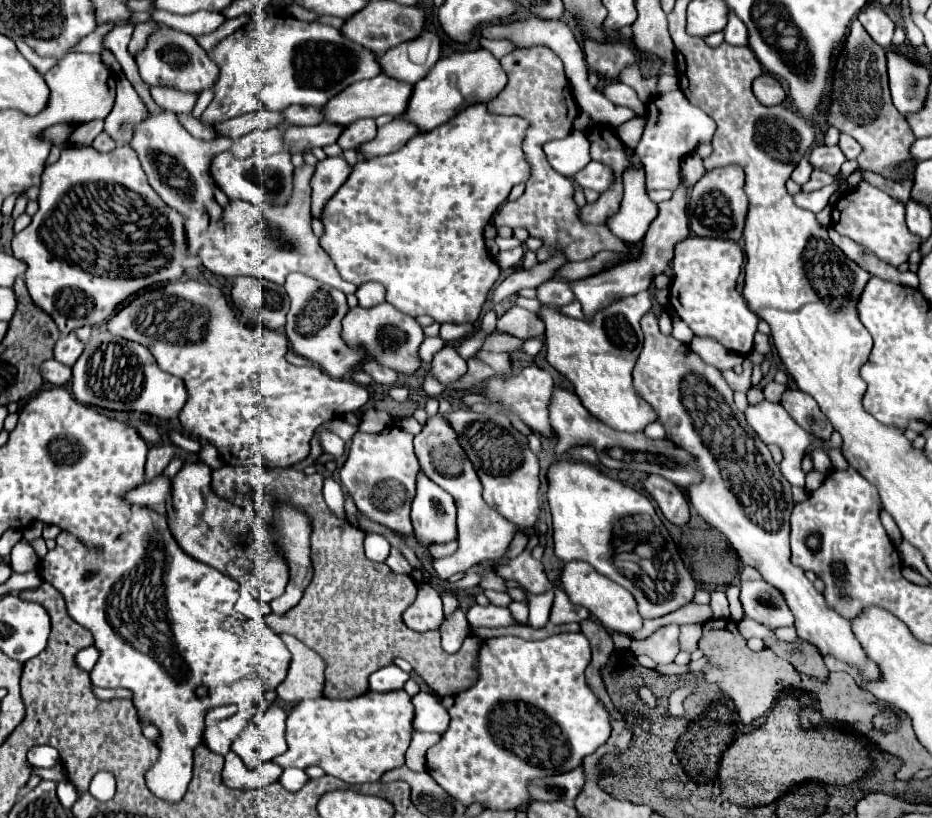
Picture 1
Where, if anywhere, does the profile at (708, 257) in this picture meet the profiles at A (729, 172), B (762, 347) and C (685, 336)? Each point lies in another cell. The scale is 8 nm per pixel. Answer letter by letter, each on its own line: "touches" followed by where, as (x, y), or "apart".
A: touches (716, 237)
B: touches (753, 340)
C: touches (688, 326)

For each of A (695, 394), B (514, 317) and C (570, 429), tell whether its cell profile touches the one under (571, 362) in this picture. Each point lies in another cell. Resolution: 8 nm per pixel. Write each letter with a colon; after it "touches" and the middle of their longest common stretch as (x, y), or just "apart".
A: touches (634, 366)
B: touches (543, 321)
C: touches (599, 419)

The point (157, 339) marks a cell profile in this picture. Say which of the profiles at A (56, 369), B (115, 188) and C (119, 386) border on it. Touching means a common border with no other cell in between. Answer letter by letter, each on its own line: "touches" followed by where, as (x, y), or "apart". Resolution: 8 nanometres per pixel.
A: apart
B: touches (139, 293)
C: touches (156, 363)

